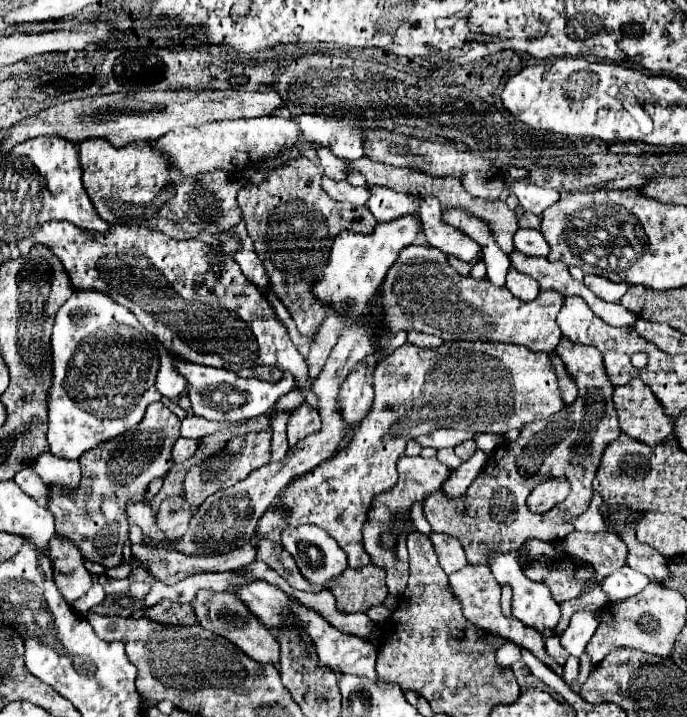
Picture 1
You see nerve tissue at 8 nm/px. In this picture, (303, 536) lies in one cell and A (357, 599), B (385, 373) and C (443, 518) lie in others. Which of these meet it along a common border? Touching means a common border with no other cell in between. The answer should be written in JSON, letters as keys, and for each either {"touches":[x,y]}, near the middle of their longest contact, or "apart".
{"A":{"touches":[335,577]},"B":{"touches":[328,534]},"C":"apart"}

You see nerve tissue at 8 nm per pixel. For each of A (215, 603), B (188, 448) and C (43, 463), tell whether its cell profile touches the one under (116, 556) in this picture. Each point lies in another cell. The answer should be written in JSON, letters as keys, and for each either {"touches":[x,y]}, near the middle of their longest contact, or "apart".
{"A":"apart","B":{"touches":[173,449]},"C":{"touches":[69,485]}}

